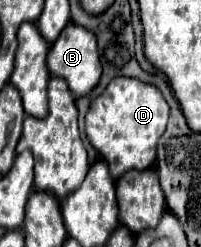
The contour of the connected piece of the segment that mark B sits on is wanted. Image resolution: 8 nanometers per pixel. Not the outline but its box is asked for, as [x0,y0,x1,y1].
[47,22,101,98]

